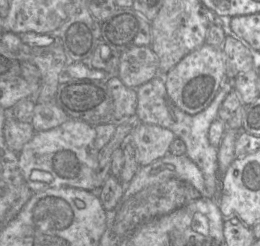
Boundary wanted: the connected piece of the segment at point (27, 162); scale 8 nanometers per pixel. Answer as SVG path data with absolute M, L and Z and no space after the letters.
M73 118L53 129L36 132L18 153L19 167L27 186L34 193L61 187L98 191L99 151L94 145L95 138L95 127Z

